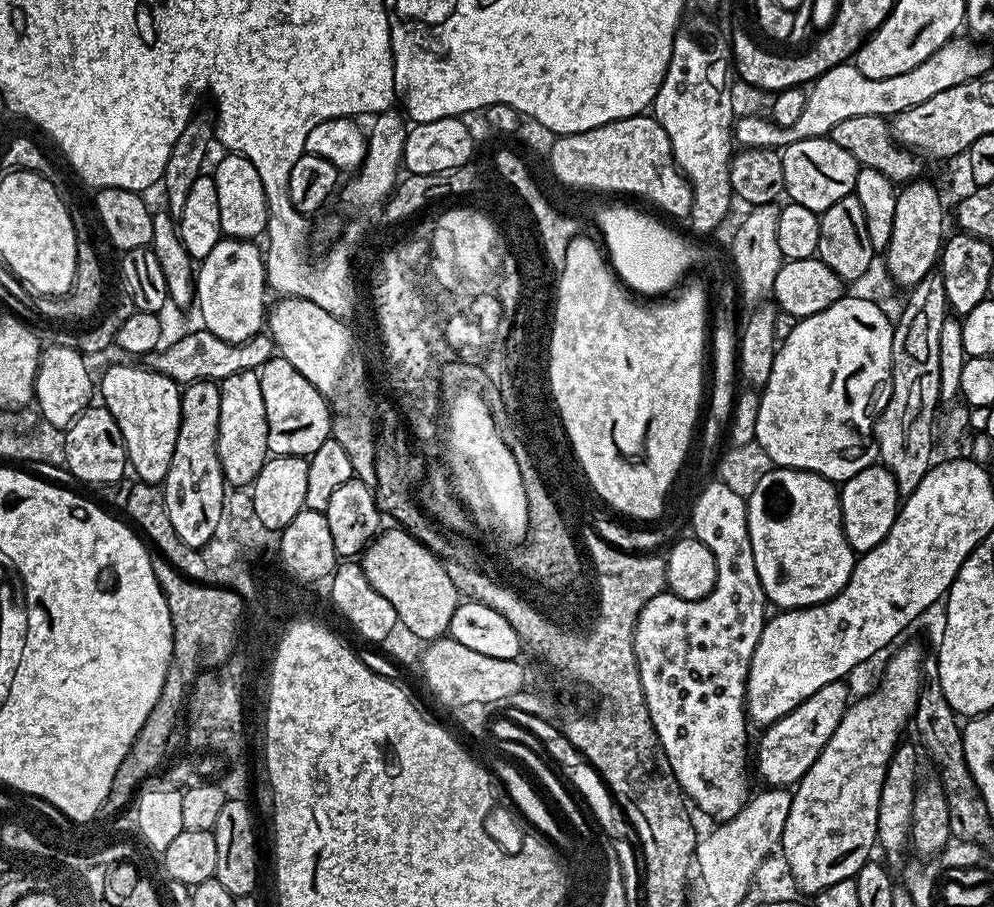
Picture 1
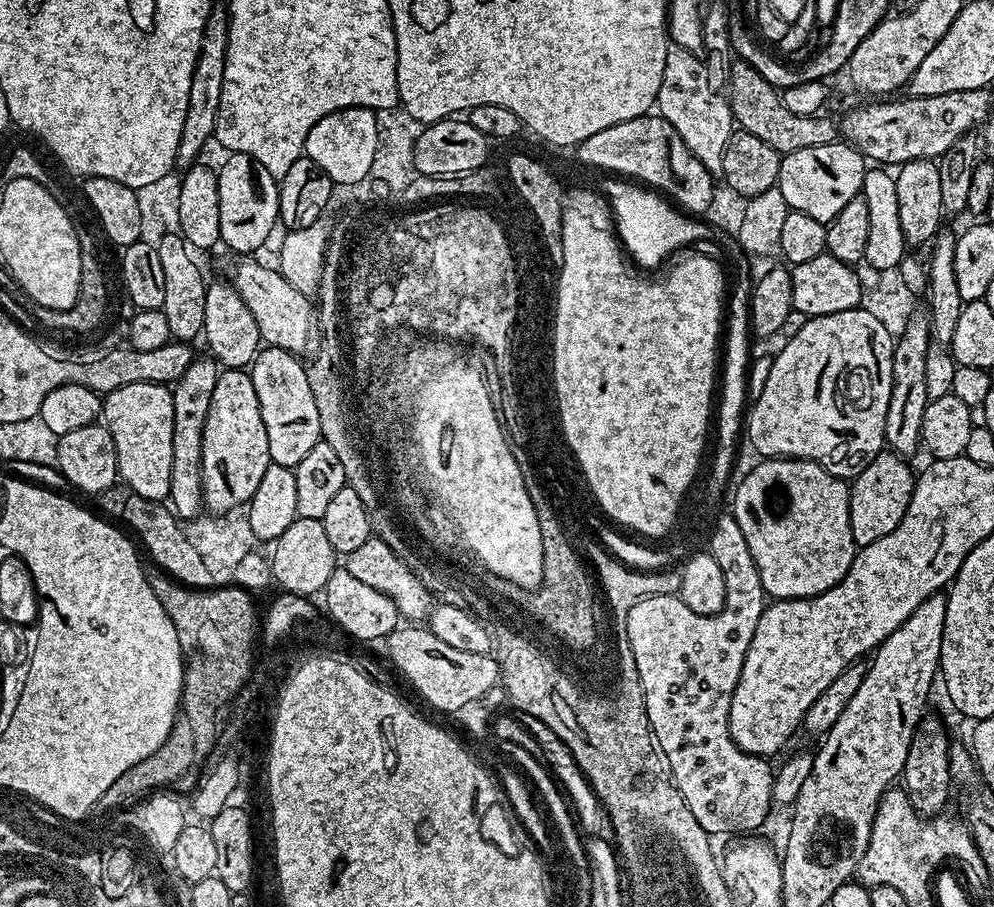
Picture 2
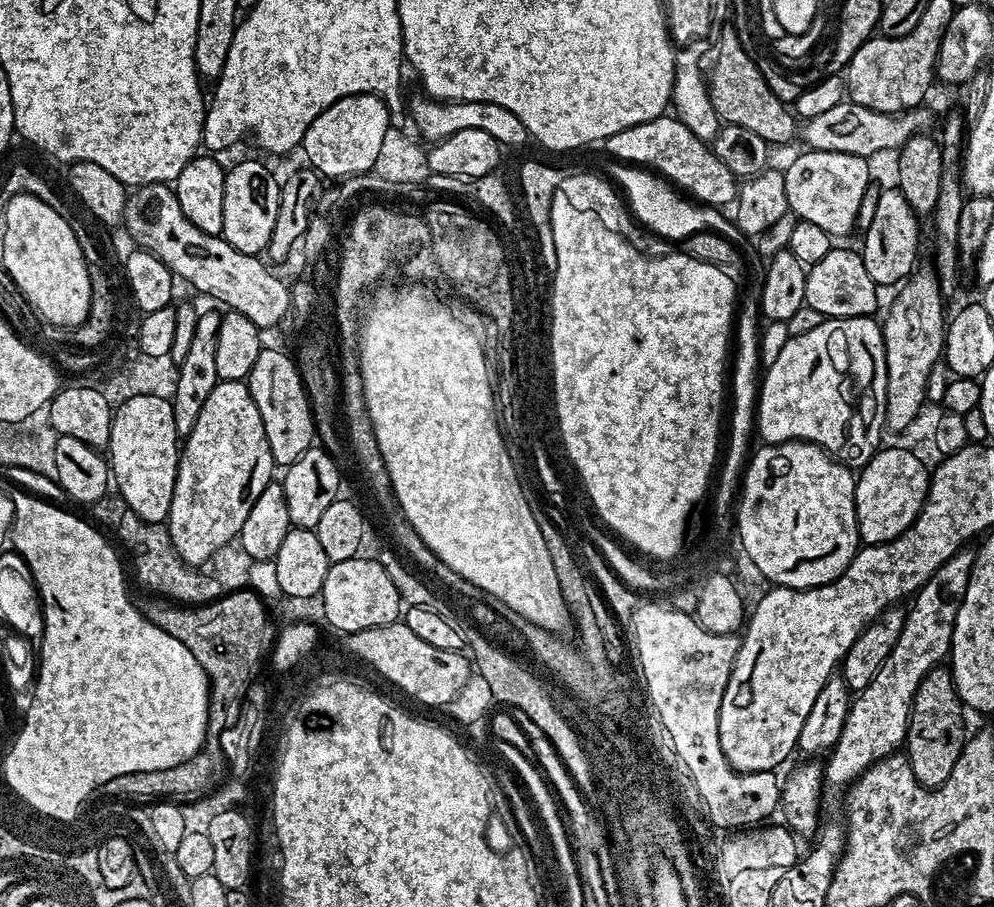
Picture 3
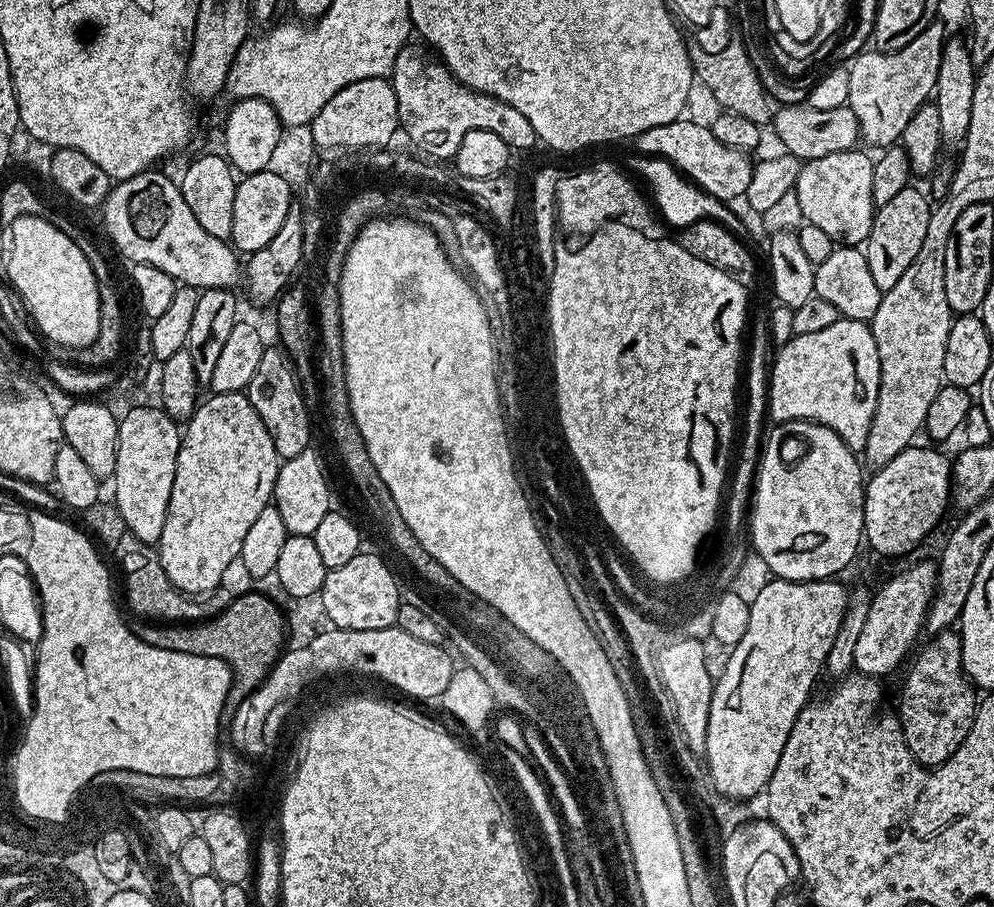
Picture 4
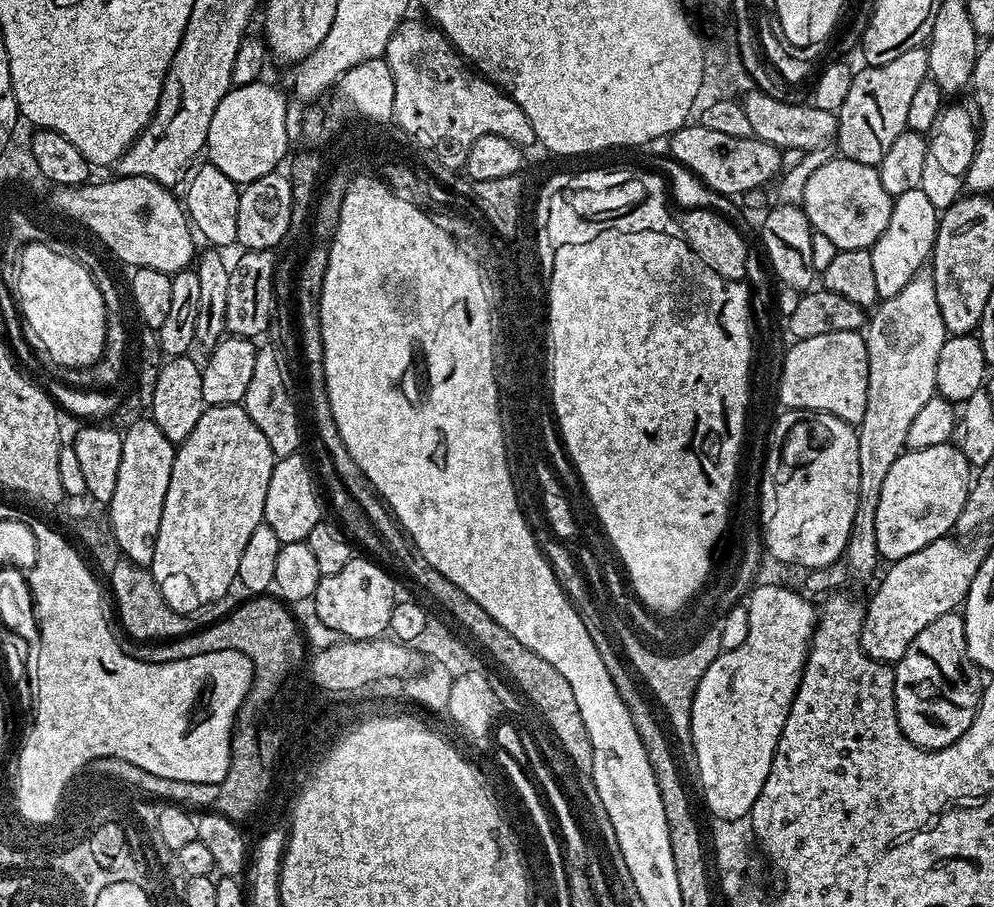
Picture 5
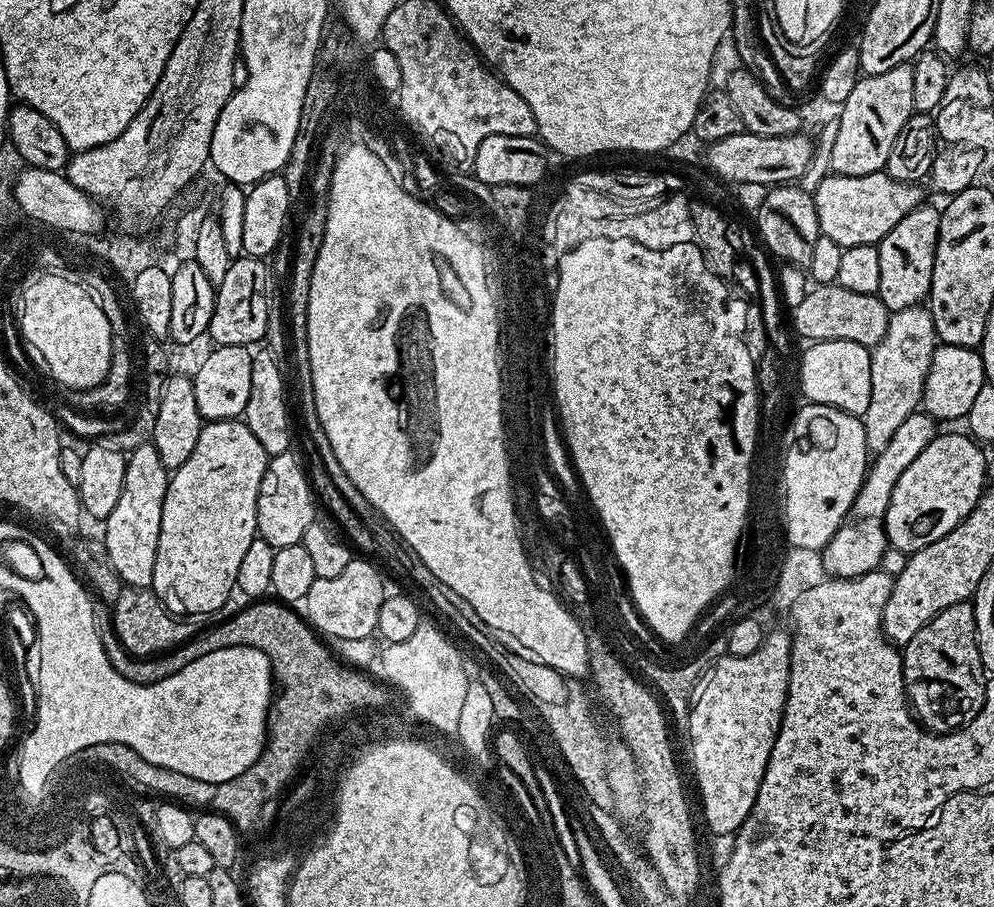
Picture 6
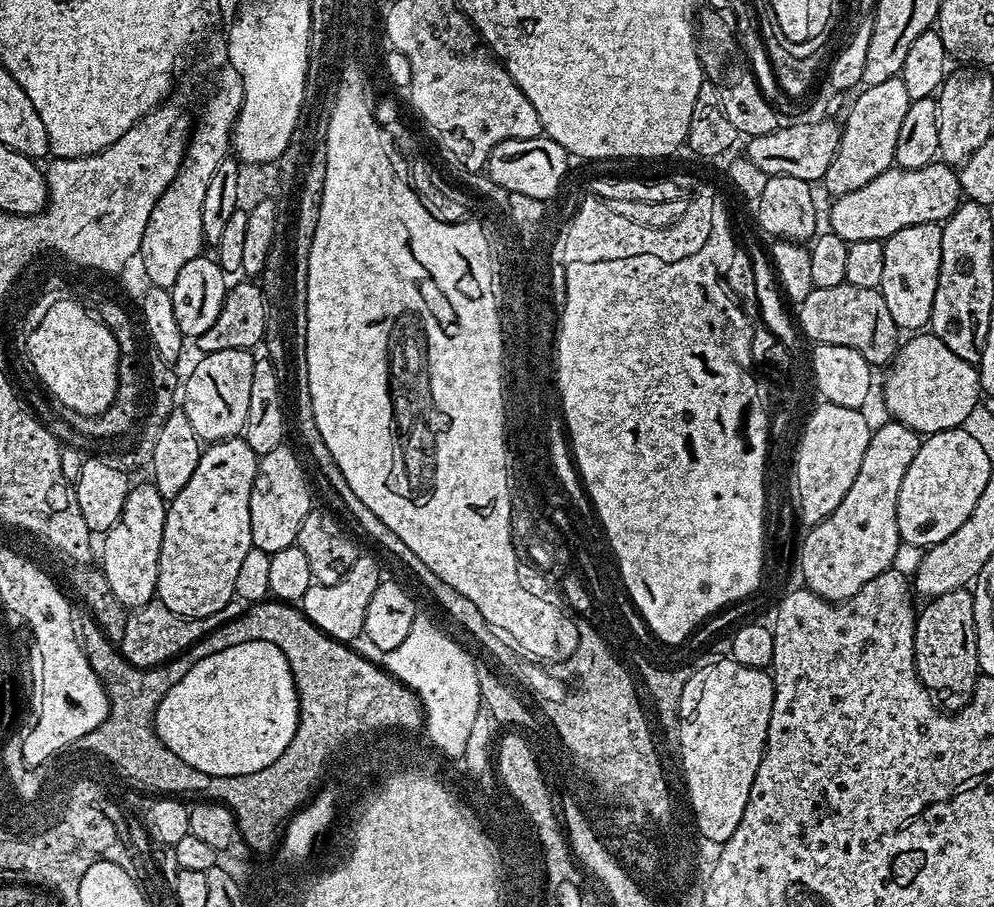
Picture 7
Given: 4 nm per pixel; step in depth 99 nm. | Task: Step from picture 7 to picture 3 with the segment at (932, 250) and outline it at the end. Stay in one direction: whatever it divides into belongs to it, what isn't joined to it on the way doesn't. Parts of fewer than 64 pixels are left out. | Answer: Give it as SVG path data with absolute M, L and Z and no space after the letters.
M895 186L885 187L878 198L878 206L875 207L874 218L868 229L862 232L864 248L862 255L866 262L866 270L870 278L874 278L877 286L884 284L899 285L908 279L917 267L916 255L920 252L920 224L918 214L906 202L906 198L900 189Z

